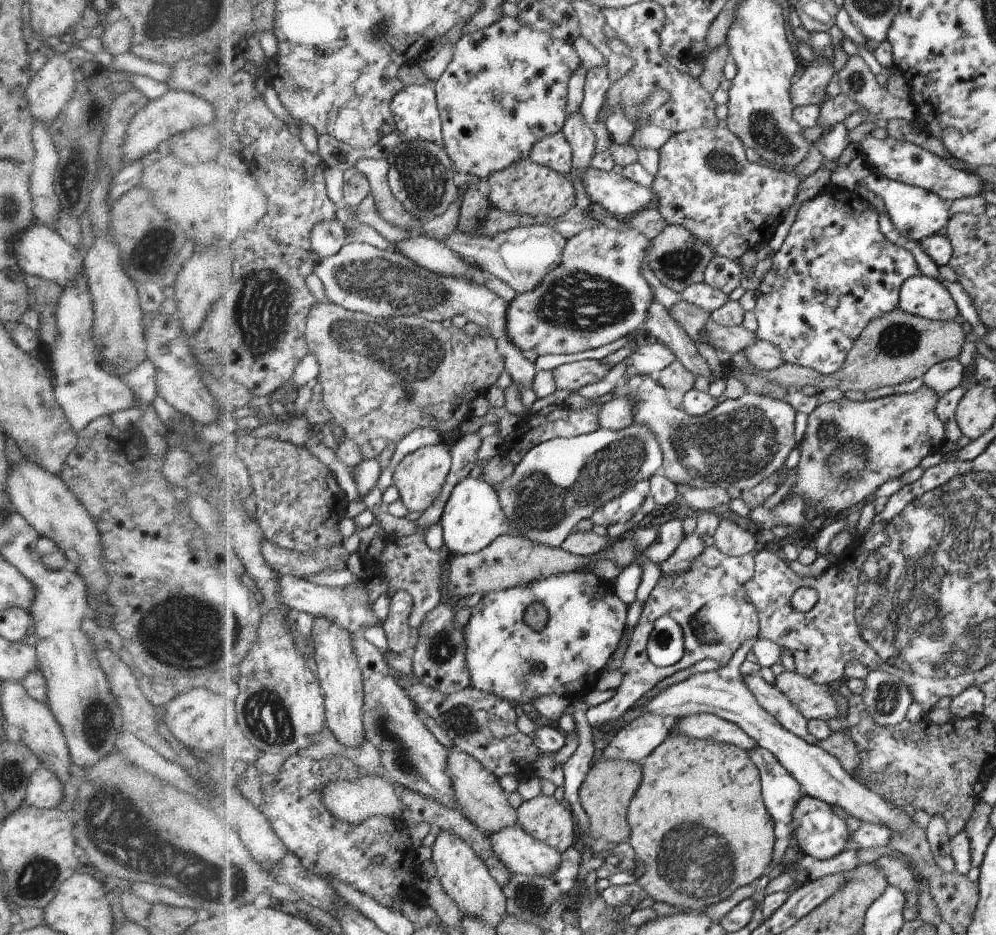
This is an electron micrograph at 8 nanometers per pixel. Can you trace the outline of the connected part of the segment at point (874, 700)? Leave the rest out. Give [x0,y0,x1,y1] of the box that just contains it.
[861,671,913,727]

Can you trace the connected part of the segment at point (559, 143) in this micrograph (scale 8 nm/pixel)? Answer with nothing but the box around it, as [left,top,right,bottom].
[528,132,573,176]

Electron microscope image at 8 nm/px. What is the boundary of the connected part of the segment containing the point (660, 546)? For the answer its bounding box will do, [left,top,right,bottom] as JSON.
[643,519,685,566]

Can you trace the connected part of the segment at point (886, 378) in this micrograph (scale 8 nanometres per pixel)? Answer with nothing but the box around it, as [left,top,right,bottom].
[757,308,968,392]

